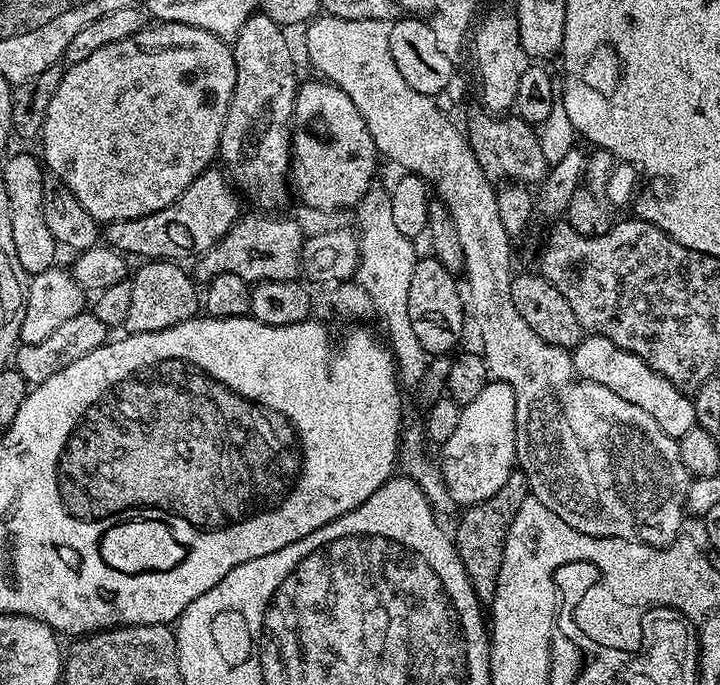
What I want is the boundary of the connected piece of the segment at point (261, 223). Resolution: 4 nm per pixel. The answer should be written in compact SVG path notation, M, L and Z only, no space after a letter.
M284 214L256 215L260 216L245 215L237 220L236 225L210 251L195 261L195 275L201 281L210 281L225 272L238 274L238 278L251 286L259 284L261 280L296 280L301 275L306 232L300 229L299 222L280 216Z

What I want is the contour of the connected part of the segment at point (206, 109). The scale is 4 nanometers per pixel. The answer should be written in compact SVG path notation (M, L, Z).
M156 22L151 26L145 26L138 34L134 34L131 40L110 42L110 46L102 46L102 50L94 50L90 58L77 64L68 64L64 68L62 82L58 82L58 91L54 93L54 99L50 101L50 110L46 110L46 122L42 133L43 163L53 177L60 179L69 187L70 192L86 209L86 214L93 216L101 225L107 226L114 220L133 220L142 218L146 214L154 214L173 204L187 190L190 182L194 182L194 178L203 174L217 159L222 126L232 101L235 81L236 67L232 49L214 34L206 30L198 30L194 26L182 26L181 24Z

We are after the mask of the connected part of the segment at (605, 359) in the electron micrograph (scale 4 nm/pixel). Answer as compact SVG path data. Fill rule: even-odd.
M585 335L580 344L571 349L570 355L576 375L581 380L593 380L595 384L601 384L614 390L614 394L626 398L626 402L634 402L634 406L642 406L642 410L646 410L646 414L650 414L654 418L654 422L658 422L658 426L662 426L662 430L666 430L668 436L678 438L682 434L686 434L686 430L697 427L696 407L692 405L688 396L682 395L665 376L658 374L650 366L646 366L646 362L642 362L642 358L614 346L614 342L610 342L610 338Z

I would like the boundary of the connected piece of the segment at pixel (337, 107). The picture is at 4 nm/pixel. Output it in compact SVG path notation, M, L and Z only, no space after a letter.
M323 78L308 80L296 90L296 114L292 133L291 183L294 192L308 208L317 208L320 212L336 212L339 208L355 209L359 200L368 192L376 179L376 160L378 153L370 130L358 114L358 106L339 88Z

